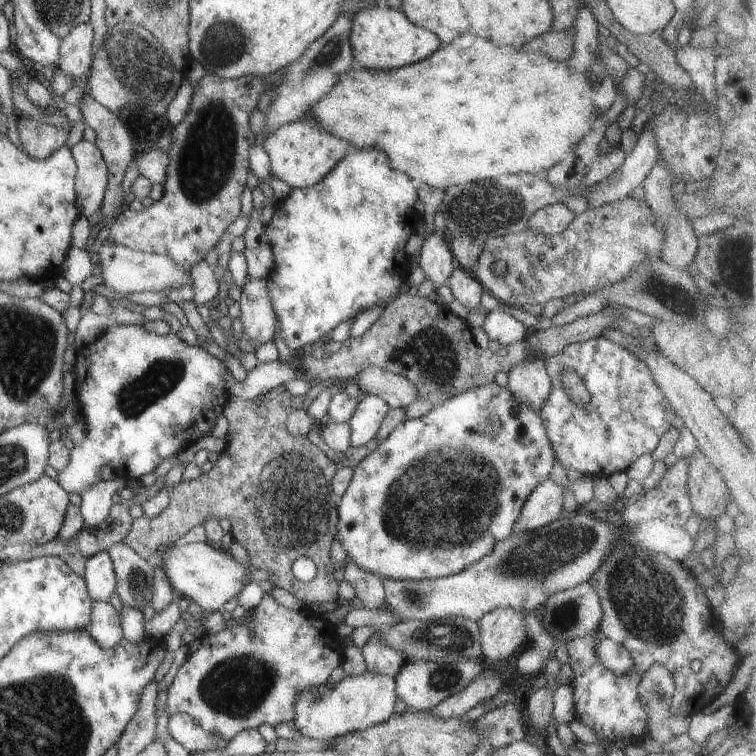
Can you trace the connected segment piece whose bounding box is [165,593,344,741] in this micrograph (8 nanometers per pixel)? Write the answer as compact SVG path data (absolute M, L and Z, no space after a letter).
M266 593L263 596L260 604L254 611L254 618L256 618L254 624L252 624L254 632L242 624L226 627L225 630L218 633L209 633L200 638L200 647L196 652L190 652L190 656L186 658L186 661L178 669L173 683L168 687L167 707L165 710L168 711L170 717L176 713L189 714L190 717L195 718L204 727L204 730L208 730L208 732L212 732L212 734L220 734L220 737L228 741L232 740L232 738L236 736L236 733L246 729L258 729L258 726L262 726L262 724L275 727L281 722L292 722L292 720L296 718L296 710L294 710L294 708L296 708L296 698L299 698L300 690L306 690L306 688L324 684L324 682L330 678L332 671L336 670L336 667L342 663L344 645L335 632L336 626L334 624L331 625L322 614L311 612L308 609L298 611L284 607L276 602L276 600L270 596L270 593Z

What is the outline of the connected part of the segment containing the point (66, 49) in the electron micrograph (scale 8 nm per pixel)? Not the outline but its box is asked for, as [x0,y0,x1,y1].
[56,21,94,82]

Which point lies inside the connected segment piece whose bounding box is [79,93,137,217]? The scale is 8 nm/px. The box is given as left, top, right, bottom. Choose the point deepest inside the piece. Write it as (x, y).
(116, 146)

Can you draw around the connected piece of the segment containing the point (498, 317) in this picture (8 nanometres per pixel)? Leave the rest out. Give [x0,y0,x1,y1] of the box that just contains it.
[482,309,532,346]

